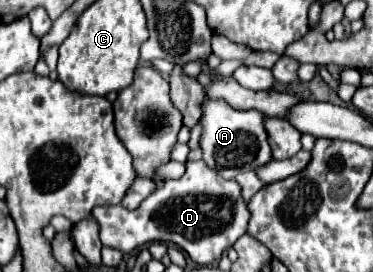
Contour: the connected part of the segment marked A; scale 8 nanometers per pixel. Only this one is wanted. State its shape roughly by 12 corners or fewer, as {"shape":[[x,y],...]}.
{"shape":[[204,100],[204,160],[224,178],[272,160],[264,114]]}

